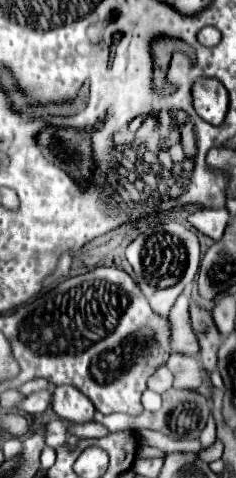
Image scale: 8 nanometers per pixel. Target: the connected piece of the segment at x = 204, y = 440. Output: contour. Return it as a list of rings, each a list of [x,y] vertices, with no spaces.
[[[209,419],[207,427],[201,431],[201,447],[207,449],[207,447],[211,447],[213,443],[215,443],[215,421]]]

